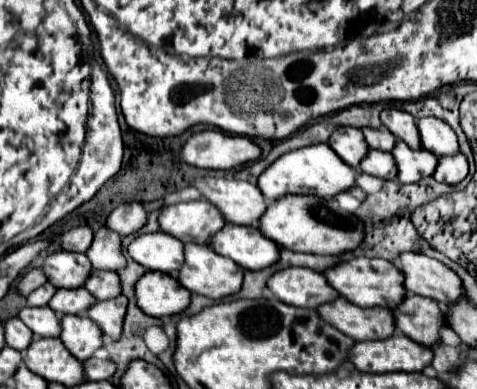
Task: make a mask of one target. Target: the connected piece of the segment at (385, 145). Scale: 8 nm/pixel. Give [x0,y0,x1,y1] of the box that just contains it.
[363,128,395,150]

